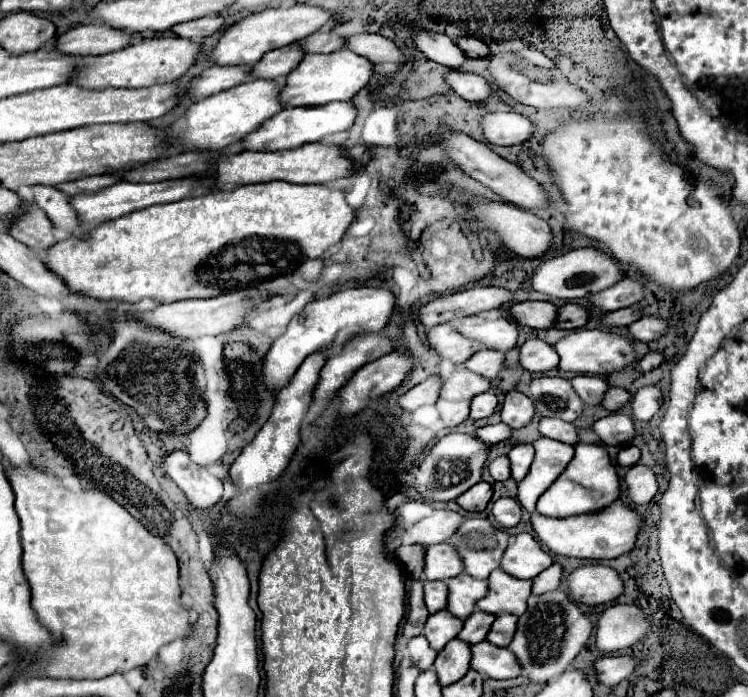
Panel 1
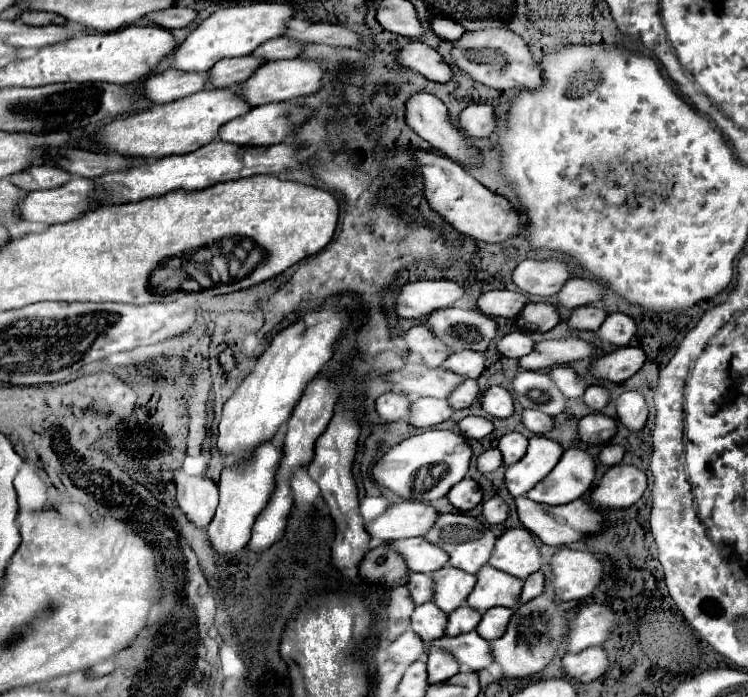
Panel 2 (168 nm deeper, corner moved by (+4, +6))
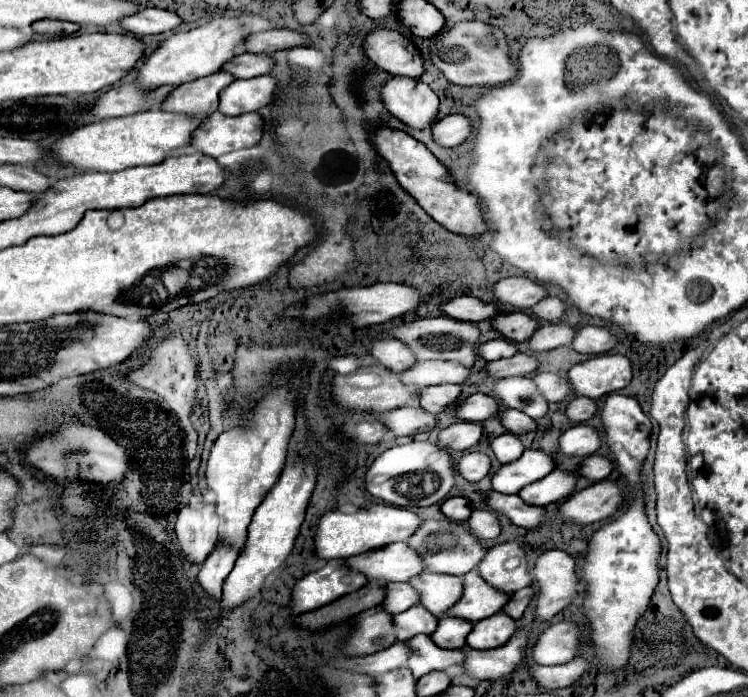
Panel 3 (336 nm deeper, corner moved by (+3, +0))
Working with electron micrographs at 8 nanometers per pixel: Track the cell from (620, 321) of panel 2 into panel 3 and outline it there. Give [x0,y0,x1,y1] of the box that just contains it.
[572,326,618,354]

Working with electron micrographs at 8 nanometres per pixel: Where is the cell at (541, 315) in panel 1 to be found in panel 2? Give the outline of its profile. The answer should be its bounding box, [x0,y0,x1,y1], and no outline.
[477,290,527,318]

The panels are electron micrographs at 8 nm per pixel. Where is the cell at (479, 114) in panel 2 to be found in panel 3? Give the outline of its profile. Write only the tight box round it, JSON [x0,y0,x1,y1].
[432,114,472,148]

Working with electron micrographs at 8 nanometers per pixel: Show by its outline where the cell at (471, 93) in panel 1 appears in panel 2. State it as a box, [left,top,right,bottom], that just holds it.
[397,40,451,82]

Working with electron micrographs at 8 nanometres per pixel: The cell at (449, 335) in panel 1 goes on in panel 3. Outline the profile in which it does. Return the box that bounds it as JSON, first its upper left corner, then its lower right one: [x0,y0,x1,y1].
[370,338,418,372]

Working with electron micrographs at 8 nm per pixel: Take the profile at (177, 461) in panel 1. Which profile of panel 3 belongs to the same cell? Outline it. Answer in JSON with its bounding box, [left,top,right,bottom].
[176,506,218,564]

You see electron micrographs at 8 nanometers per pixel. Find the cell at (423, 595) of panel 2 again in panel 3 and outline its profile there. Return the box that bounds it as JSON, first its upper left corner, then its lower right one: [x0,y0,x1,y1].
[384,582,420,614]

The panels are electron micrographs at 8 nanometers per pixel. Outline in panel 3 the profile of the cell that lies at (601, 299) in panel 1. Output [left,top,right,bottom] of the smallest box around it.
[530,296,566,322]

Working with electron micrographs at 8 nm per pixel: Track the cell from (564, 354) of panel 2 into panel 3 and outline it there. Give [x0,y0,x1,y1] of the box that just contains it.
[488,354,538,378]

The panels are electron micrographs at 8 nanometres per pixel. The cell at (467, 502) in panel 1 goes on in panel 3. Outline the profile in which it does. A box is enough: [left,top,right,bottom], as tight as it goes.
[442,496,472,522]

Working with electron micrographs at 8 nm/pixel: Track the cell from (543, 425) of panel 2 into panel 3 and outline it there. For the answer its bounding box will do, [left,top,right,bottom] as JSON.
[500,410,538,434]

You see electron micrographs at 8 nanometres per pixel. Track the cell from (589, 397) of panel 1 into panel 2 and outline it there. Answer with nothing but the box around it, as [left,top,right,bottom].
[547,366,587,398]

